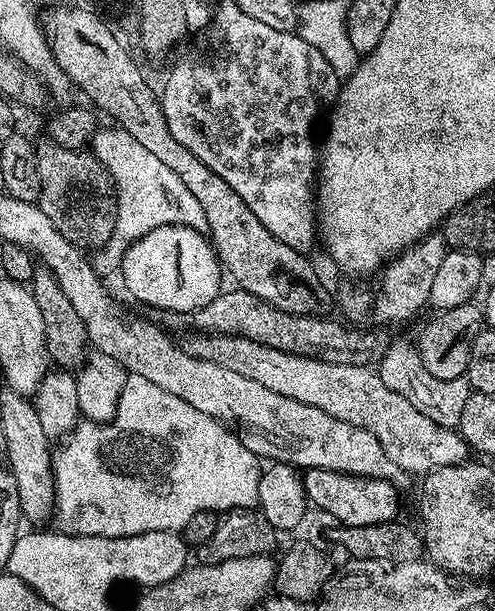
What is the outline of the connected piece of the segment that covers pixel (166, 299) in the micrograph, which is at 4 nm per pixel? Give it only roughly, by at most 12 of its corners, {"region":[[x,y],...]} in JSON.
{"region":[[161,226],[126,253],[131,296],[199,310],[223,289],[209,237]]}

